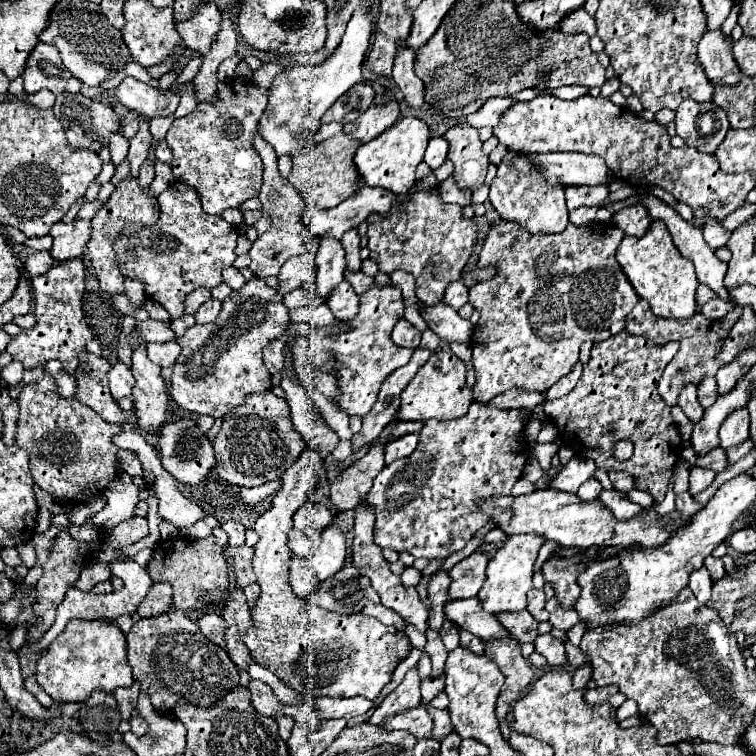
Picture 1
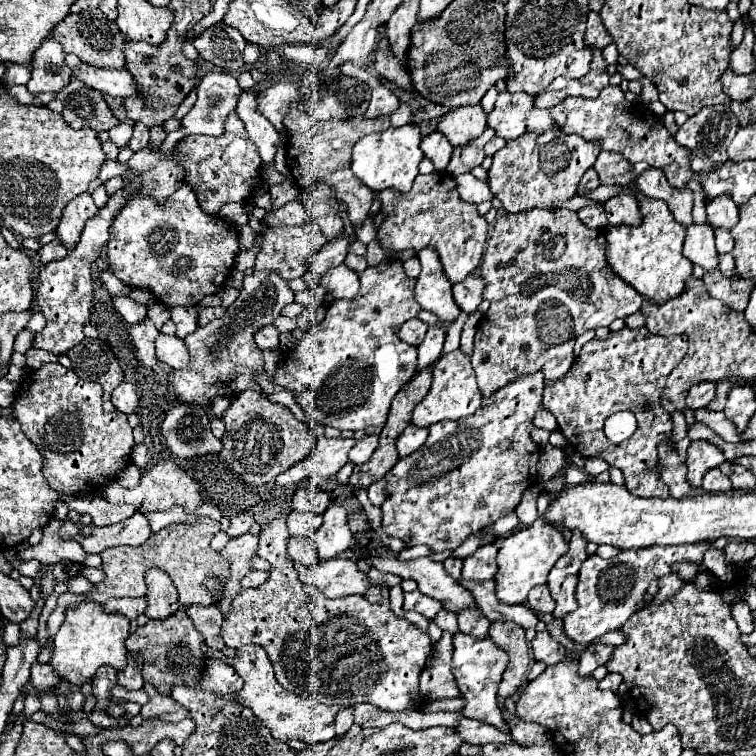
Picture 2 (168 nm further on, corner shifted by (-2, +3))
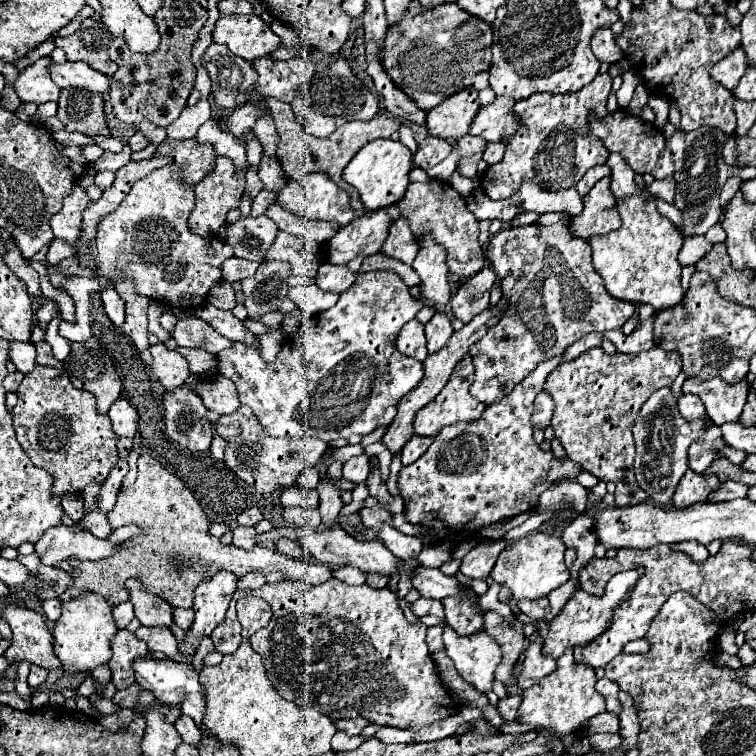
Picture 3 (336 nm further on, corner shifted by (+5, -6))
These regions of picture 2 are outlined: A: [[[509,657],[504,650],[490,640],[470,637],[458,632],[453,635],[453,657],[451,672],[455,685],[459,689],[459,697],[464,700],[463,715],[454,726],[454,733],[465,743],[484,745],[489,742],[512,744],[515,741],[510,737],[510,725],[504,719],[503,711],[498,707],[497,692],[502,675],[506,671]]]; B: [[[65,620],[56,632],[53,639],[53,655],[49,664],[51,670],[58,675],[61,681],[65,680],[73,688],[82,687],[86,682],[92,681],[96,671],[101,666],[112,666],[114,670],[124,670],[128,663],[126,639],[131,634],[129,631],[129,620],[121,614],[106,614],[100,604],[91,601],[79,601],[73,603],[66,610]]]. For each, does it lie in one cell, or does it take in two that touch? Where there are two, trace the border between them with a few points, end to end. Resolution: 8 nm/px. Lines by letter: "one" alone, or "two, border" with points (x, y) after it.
A: two, border (463, 717), (493, 725), (509, 736)
B: one

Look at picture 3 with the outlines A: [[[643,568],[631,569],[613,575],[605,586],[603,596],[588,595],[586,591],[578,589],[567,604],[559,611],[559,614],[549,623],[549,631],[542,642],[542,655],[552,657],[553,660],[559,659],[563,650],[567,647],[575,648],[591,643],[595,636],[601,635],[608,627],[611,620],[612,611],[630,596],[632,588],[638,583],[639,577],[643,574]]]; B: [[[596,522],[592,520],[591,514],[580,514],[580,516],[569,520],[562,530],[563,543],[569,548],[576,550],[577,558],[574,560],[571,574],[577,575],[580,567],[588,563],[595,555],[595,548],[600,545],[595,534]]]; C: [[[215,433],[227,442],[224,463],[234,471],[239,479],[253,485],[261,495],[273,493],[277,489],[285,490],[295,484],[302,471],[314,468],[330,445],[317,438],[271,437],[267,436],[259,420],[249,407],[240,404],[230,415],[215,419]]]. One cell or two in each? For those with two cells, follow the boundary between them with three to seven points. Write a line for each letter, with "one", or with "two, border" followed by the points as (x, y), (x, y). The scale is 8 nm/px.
A: one
B: one
C: one

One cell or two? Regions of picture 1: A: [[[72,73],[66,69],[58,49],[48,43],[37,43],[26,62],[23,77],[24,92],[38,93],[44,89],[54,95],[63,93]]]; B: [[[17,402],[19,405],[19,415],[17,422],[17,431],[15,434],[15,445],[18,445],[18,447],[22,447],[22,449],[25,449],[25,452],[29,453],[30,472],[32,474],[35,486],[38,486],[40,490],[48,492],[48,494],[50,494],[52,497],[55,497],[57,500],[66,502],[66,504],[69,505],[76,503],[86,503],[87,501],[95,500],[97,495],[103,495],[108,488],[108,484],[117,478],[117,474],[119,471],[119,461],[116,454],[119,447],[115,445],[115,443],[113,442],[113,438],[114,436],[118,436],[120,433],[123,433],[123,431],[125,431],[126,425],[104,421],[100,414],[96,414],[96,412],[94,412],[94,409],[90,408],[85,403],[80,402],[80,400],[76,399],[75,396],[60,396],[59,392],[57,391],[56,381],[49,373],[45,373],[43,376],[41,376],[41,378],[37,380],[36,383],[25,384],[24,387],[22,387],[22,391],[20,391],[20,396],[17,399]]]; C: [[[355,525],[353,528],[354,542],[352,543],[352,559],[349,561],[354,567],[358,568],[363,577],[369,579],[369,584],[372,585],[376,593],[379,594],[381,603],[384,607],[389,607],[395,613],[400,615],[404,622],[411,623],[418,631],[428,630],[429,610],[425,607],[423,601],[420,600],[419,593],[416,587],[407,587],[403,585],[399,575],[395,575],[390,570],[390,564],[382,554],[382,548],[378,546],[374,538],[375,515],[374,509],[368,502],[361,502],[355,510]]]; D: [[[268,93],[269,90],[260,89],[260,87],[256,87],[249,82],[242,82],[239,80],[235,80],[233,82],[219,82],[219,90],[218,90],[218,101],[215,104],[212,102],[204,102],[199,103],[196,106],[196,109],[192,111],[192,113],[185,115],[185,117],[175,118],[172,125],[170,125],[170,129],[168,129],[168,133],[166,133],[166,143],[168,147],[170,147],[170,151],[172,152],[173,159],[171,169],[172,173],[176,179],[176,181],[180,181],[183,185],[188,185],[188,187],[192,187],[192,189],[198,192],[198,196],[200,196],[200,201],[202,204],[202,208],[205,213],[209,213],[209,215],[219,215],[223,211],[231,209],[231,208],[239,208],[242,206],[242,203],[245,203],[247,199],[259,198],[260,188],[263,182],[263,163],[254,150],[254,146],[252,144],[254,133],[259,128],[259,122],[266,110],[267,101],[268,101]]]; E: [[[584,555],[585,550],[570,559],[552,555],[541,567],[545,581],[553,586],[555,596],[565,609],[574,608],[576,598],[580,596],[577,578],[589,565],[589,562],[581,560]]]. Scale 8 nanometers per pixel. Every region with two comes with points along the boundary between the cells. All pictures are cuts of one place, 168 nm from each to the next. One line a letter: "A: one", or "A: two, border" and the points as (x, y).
A: one
B: one
C: one
D: one
E: one

